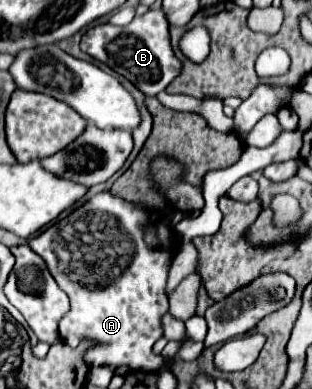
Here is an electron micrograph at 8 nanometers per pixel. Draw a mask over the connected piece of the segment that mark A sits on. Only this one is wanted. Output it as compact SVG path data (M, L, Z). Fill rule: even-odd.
M99 192L91 196L85 204L77 206L65 218L57 220L55 224L51 224L41 234L29 240L31 250L45 260L51 276L55 278L59 288L67 292L71 300L69 312L59 322L61 340L71 348L77 348L85 338L95 342L83 354L85 364L127 366L129 370L141 372L155 372L161 368L163 358L155 356L151 352L151 346L163 336L161 318L169 310L165 284L171 262L175 258L177 244L177 234L171 230L167 222L163 222L159 212L149 214L147 210L139 210L137 206L133 206L133 202L127 202L119 196L111 196L111 192ZM149 226L153 226L155 234L159 236L157 246L147 246L147 242L143 240L143 230L147 230Z

